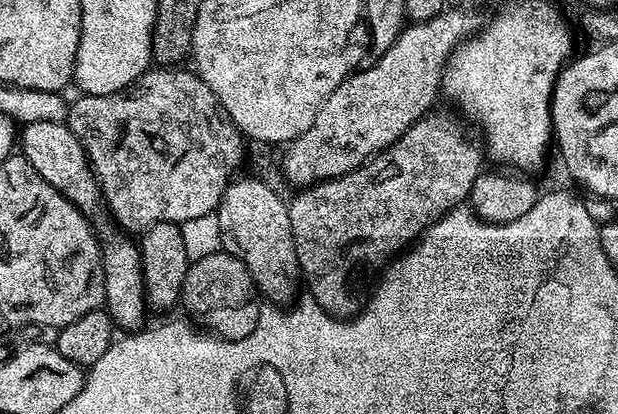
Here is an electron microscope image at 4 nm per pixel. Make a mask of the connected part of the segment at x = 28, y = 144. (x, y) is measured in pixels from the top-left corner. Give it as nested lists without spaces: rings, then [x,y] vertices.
[[[33,121],[18,132],[17,147],[23,159],[29,161],[31,168],[39,174],[57,193],[61,193],[77,210],[92,213],[104,202],[86,150],[81,141],[74,136],[66,123],[57,121]]]

